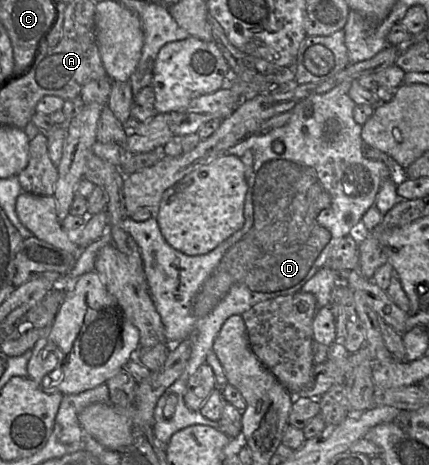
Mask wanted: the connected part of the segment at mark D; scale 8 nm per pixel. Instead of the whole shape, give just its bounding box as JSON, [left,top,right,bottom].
[122,80,399,445]

